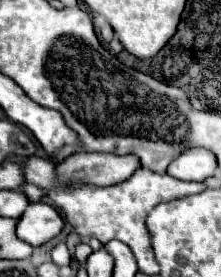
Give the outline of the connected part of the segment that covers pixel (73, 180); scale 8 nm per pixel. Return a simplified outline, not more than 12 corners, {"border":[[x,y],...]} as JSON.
{"border":[[80,152],[56,170],[62,184],[110,186],[140,168],[134,154]]}

